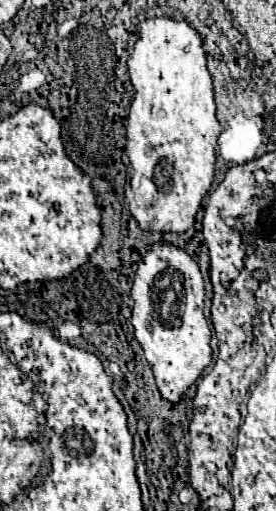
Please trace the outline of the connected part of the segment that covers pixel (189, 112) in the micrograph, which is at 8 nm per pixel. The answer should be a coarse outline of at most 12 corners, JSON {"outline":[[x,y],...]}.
{"outline":[[187,20],[127,60],[129,210],[185,232],[213,184],[213,80]]}

